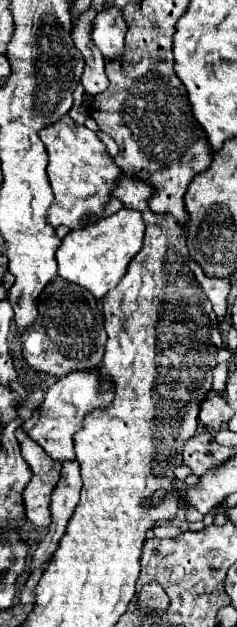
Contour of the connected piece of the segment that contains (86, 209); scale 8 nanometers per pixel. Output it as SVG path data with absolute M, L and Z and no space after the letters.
M64 116L56 124L40 130L40 138L50 158L48 180L54 190L54 202L48 210L48 222L54 228L68 226L70 230L80 230L86 226L86 218L102 216L112 190L122 176L122 170L114 164L100 138L86 126L78 126L70 116Z

